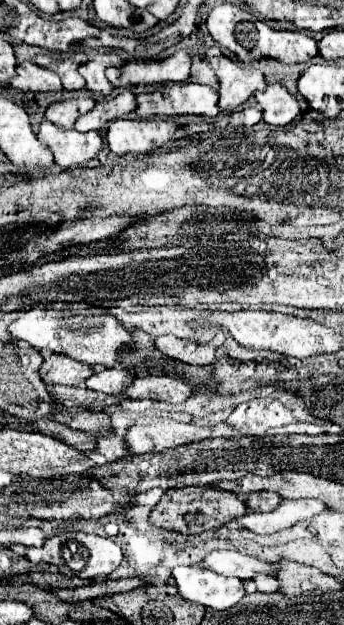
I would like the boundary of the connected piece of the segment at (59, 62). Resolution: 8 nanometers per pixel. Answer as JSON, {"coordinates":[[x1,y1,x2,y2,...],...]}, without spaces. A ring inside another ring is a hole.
{"coordinates":[[45,52,45,54,35,56,37,66,43,66,43,68,53,70,55,74,59,74,65,90,81,90,81,88,85,88,85,80,77,72,77,68,83,62,89,62,89,56,83,54,83,52,75,52,75,54,69,54,69,52,65,52,65,54]]}

